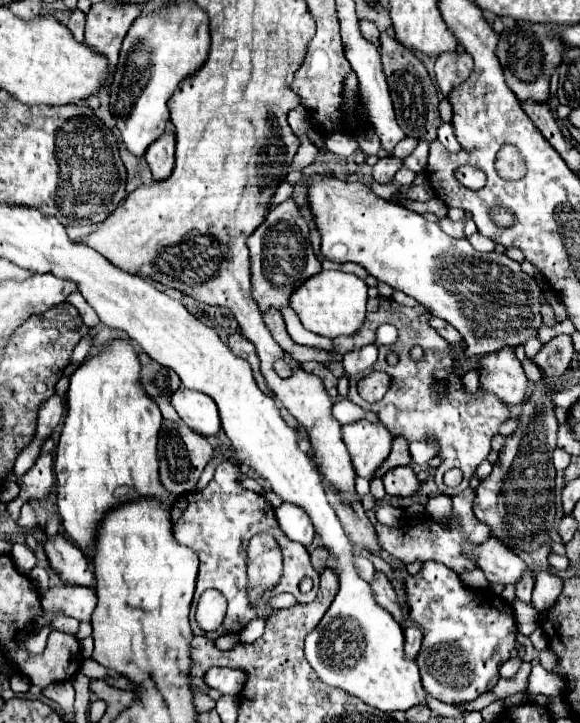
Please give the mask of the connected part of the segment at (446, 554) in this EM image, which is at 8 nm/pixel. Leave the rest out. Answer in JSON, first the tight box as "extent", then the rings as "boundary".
{"extent":[376,489,490,575],"boundary":[[[466,489],[460,495],[452,497],[452,517],[446,525],[440,525],[428,517],[424,517],[418,525],[414,523],[404,523],[398,527],[388,527],[382,523],[376,523],[376,533],[378,539],[382,543],[382,547],[394,555],[396,559],[400,559],[402,563],[414,563],[414,561],[428,561],[434,559],[438,563],[444,563],[448,569],[456,571],[458,575],[468,573],[472,569],[476,569],[478,565],[464,553],[464,543],[486,543],[486,539],[490,539],[490,529],[486,525],[482,525],[476,515],[474,515],[474,489]]]}

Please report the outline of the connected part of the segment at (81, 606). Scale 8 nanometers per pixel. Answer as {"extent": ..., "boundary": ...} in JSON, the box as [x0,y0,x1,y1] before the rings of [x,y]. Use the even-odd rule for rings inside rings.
{"extent":[42,585,96,621],"boundary":[[[56,585],[42,597],[42,607],[48,611],[62,611],[78,621],[90,621],[96,609],[96,593],[90,587]]]}

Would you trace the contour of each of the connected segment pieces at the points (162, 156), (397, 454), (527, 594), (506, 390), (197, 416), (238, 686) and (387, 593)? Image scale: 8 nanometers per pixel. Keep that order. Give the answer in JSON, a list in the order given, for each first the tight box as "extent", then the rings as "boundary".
[{"extent":[144,127,174,179],"boundary":[[[168,127],[168,131],[148,147],[144,159],[148,161],[154,179],[166,179],[172,173],[172,167],[174,167],[174,131],[172,131],[172,127]]]},{"extent":[376,437,410,477],"boundary":[[[398,437],[392,441],[392,453],[388,455],[388,459],[384,461],[384,465],[378,469],[376,477],[382,477],[390,467],[398,467],[398,465],[410,465],[410,453],[408,453],[408,441]]]},{"extent":[516,575,534,605],"boundary":[[[524,575],[518,583],[516,583],[516,597],[524,603],[530,605],[530,597],[532,597],[532,587],[534,587],[534,579],[530,575]]]},{"extent":[480,349,528,405],"boundary":[[[502,349],[480,359],[480,387],[496,393],[506,405],[520,405],[528,393],[528,379],[514,357],[514,351]]]},{"extent":[172,387,220,437],"boundary":[[[180,387],[178,391],[172,393],[172,407],[192,431],[204,437],[218,435],[220,417],[218,417],[216,403],[208,395]]]},{"extent":[204,667,246,695],"boundary":[[[212,667],[206,671],[204,677],[208,687],[218,689],[222,695],[240,695],[244,683],[246,683],[246,675],[244,671],[238,669],[226,669],[226,667]]]},{"extent":[370,573,406,623],"boundary":[[[378,573],[376,579],[370,583],[372,589],[374,589],[374,595],[376,595],[376,603],[380,603],[398,623],[402,623],[406,619],[406,613],[404,609],[400,607],[400,601],[398,601],[398,595],[396,591],[392,589],[390,581],[386,579],[384,573]]]}]

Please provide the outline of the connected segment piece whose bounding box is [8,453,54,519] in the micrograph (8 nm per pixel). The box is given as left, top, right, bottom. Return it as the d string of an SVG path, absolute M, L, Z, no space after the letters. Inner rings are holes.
M42 453L34 467L20 479L20 495L8 505L8 513L16 519L22 503L26 501L48 501L54 489L54 473L52 473L52 453Z

